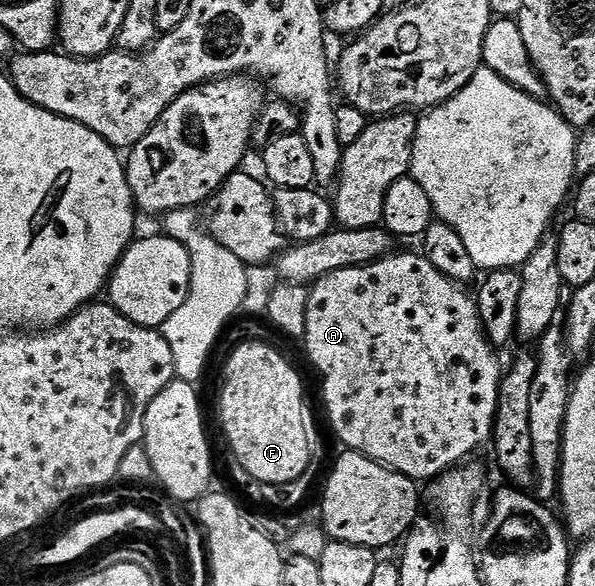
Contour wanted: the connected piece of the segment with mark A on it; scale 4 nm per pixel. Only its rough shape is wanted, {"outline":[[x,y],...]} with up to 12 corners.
{"outline":[[419,252],[311,286],[345,450],[417,483],[492,441],[502,365]]}

